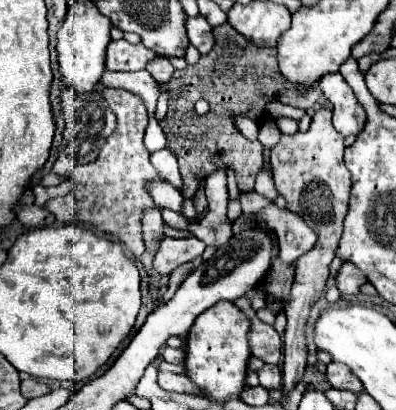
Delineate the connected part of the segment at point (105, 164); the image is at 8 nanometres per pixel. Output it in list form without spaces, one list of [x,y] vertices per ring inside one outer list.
[[[103,88],[101,96],[115,112],[117,128],[107,138],[103,154],[99,154],[99,158],[93,164],[75,168],[75,174],[71,178],[73,196],[77,200],[75,220],[83,224],[91,224],[101,232],[113,234],[117,240],[127,244],[127,248],[135,258],[139,258],[145,252],[143,234],[141,234],[141,216],[151,208],[159,208],[149,194],[149,184],[165,182],[165,178],[153,168],[149,160],[149,152],[143,144],[143,134],[149,116],[141,98],[121,88]]]

